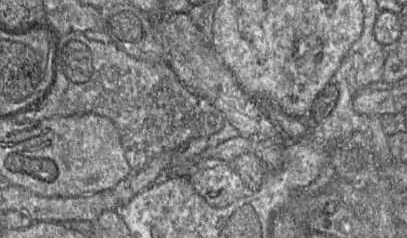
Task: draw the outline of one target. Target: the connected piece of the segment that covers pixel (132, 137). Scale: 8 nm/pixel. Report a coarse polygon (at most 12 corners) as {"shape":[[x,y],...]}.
{"shape":[[83,32],[18,123],[111,119],[139,169],[225,117],[167,63]]}

